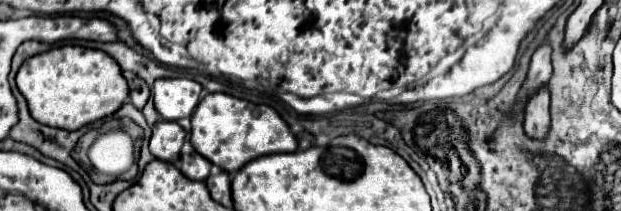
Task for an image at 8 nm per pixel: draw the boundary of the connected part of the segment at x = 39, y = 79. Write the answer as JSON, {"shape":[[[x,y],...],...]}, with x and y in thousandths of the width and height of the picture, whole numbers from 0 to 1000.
{"shape":[[[127,213],[85,223],[40,289],[27,346],[27,412],[43,469],[56,573],[108,621],[124,621],[140,583],[185,536],[208,450],[192,308],[172,251]]]}

